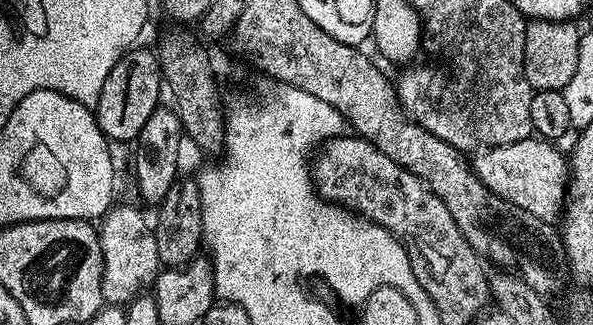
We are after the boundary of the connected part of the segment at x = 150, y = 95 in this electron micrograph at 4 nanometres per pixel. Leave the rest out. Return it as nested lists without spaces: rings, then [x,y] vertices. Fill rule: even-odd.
[[[132,47],[115,63],[113,70],[109,70],[109,78],[105,78],[105,84],[101,86],[101,98],[93,109],[100,130],[111,142],[138,141],[145,122],[149,122],[149,114],[161,104],[159,91],[164,91],[165,83],[158,55],[139,47]]]

